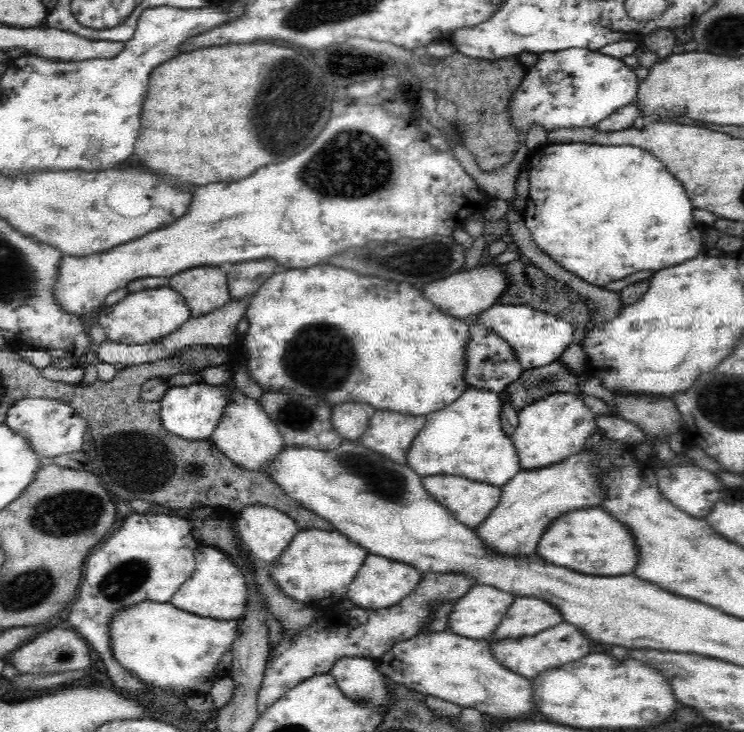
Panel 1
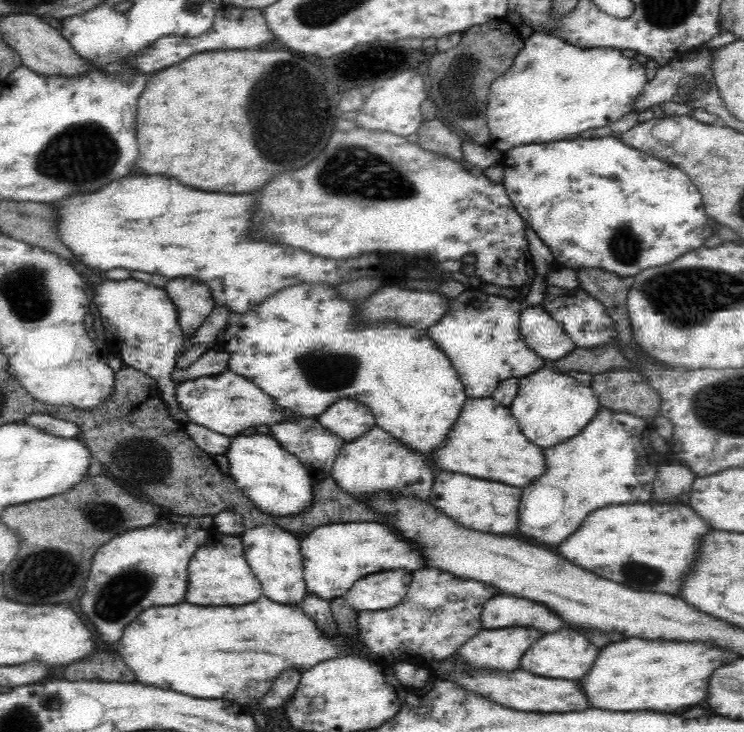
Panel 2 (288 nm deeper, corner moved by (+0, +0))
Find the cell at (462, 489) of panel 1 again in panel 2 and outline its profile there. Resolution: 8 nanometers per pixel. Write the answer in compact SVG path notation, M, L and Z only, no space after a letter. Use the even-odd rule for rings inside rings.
M440 472L434 478L432 486L432 504L448 514L460 526L472 530L484 530L484 534L502 534L510 536L518 530L518 506L520 506L520 488L506 486L502 482L488 482L480 478L468 478L466 474L448 474Z

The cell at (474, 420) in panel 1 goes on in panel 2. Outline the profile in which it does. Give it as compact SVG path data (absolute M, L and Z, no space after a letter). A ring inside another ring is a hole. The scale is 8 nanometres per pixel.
M468 398L456 420L458 422L452 424L454 426L452 434L448 438L444 436L444 442L448 440L446 446L436 448L436 450L430 452L430 462L436 456L436 464L442 470L460 472L460 474L468 474L468 476L474 476L474 478L484 478L484 480L490 480L490 482L496 480L496 482L502 482L506 486L516 486L520 490L524 490L530 482L534 482L536 478L540 478L540 474L544 474L544 450L534 446L532 442L528 442L528 438L524 438L512 410L500 406L494 398Z

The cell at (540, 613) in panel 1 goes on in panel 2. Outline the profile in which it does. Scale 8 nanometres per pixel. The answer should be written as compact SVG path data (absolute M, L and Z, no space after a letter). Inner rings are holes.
M528 626L480 630L456 654L460 654L460 658L464 658L464 662L476 670L518 670L522 656L542 638L540 634L540 630Z

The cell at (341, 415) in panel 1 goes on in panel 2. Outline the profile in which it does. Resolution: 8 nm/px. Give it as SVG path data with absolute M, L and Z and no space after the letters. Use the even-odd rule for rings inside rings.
M340 400L332 404L324 414L318 416L318 422L330 432L344 438L346 444L378 426L374 412L368 406L354 400Z

